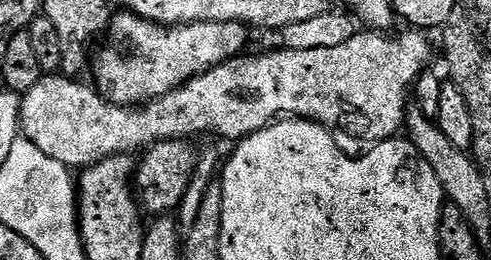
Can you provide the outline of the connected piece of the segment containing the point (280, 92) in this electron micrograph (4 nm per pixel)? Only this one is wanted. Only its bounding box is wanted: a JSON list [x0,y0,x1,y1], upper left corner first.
[20,28,431,168]

